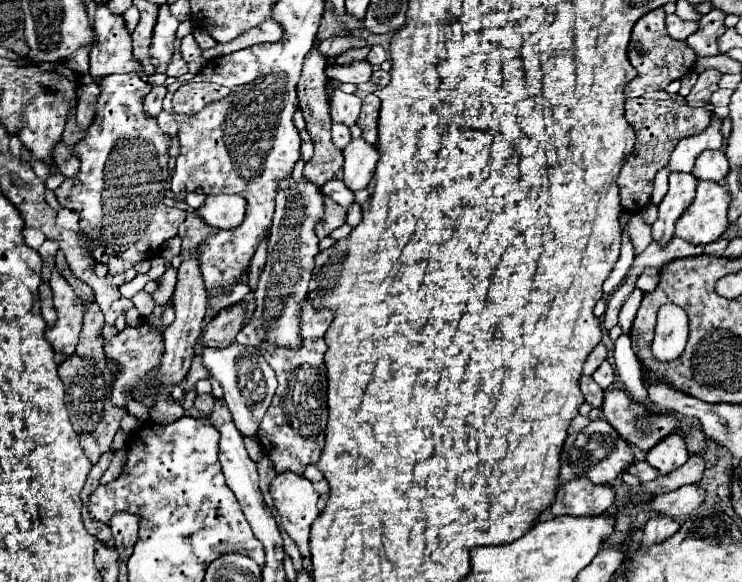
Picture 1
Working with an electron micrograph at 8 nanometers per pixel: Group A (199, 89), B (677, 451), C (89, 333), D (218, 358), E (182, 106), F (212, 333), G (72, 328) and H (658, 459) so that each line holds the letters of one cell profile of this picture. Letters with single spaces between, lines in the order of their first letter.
A E
B H
C
D
F
G

